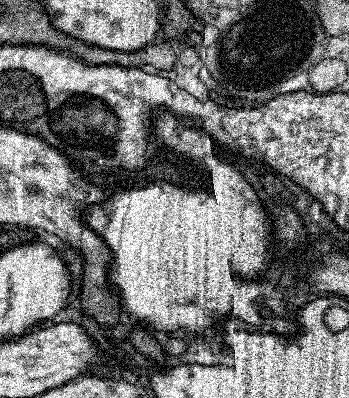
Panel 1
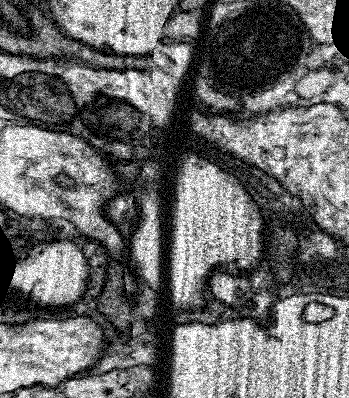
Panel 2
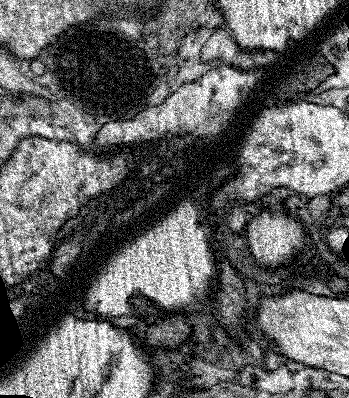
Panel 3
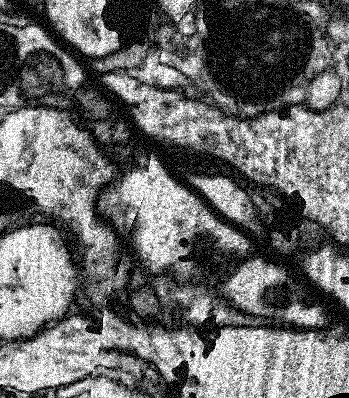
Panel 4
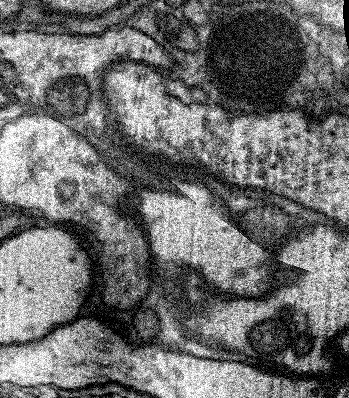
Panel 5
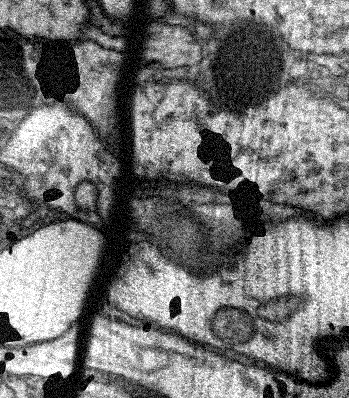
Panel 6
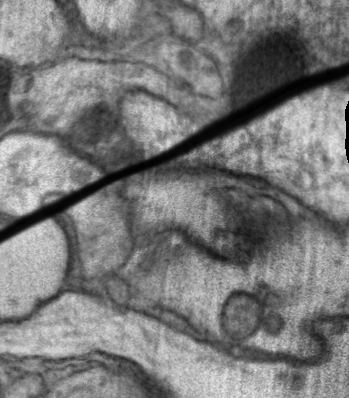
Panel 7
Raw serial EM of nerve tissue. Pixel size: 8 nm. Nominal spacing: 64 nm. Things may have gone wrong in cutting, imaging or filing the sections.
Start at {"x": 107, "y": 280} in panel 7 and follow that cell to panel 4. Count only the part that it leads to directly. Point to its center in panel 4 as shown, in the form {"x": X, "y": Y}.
{"x": 143, "y": 300}

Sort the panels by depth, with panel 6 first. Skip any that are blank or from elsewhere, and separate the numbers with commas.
6, 7, 5, 4, 1, 2, 3

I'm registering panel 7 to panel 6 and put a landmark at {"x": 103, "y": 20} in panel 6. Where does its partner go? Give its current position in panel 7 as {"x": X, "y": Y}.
{"x": 84, "y": 34}

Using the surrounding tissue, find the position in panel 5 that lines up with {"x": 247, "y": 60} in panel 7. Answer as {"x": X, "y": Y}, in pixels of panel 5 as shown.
{"x": 229, "y": 29}

